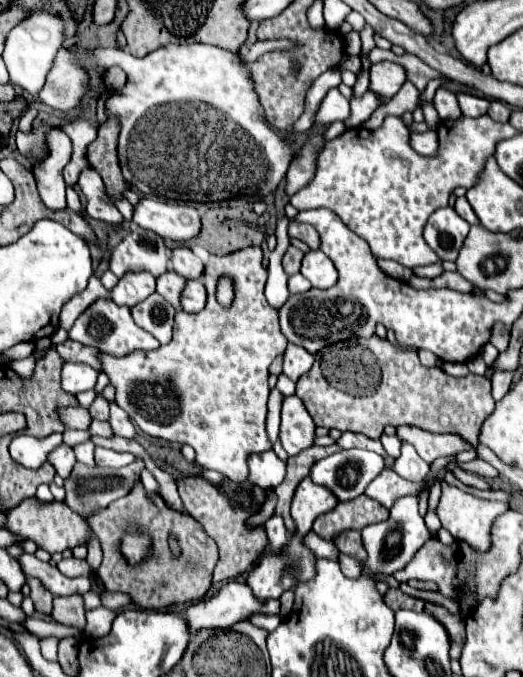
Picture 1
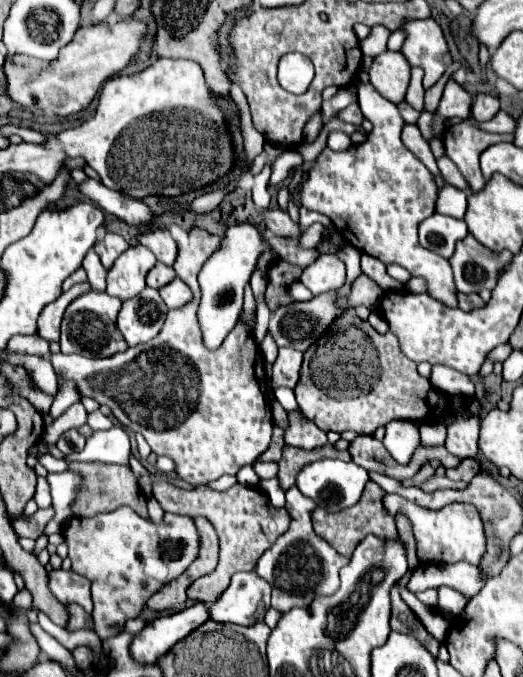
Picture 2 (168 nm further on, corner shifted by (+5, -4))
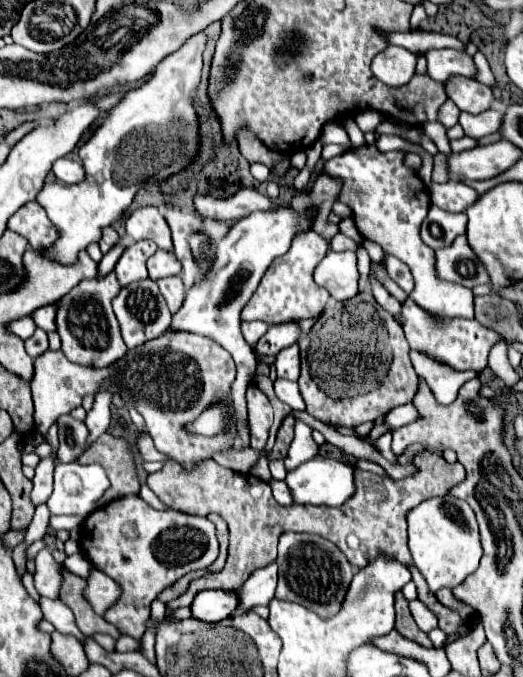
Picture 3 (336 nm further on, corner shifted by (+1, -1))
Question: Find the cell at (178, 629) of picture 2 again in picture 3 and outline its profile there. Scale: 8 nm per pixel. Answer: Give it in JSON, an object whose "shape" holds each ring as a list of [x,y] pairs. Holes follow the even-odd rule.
{"shape":[[[202,591],[192,601],[192,617],[206,623],[216,623],[228,617],[238,607],[236,593],[224,593],[224,591]]]}

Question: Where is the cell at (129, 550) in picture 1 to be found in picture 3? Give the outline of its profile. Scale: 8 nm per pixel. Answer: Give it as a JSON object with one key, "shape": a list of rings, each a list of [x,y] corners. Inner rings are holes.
{"shape":[[[130,495],[110,501],[86,517],[80,527],[80,551],[96,569],[122,585],[118,605],[104,613],[106,621],[118,625],[122,635],[140,639],[150,617],[150,603],[188,571],[208,567],[218,557],[218,539],[206,517],[174,509],[156,511],[138,495]]]}

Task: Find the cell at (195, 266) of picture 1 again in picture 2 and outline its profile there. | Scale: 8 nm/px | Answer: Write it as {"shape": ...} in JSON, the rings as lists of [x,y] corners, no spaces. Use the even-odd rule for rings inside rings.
{"shape":[[[148,228],[138,236],[138,242],[144,244],[146,248],[150,248],[156,254],[158,262],[162,262],[166,266],[174,264],[174,256],[178,254],[178,246],[176,246],[176,242],[168,230]]]}

